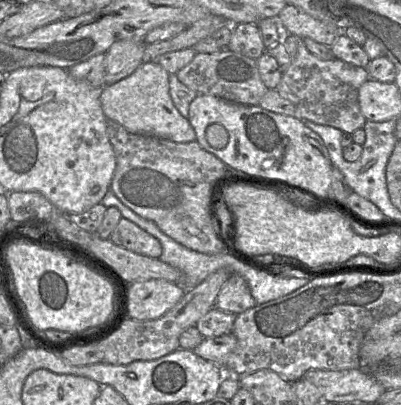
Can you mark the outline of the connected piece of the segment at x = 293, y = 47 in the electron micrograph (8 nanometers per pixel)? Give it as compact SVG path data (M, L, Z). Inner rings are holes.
M284 34L282 42L290 56L290 65L275 90L296 106L300 119L332 126L346 133L363 129L367 120L360 110L358 93L360 86L370 79L367 69L337 58L321 60L306 48L303 39L297 35Z

